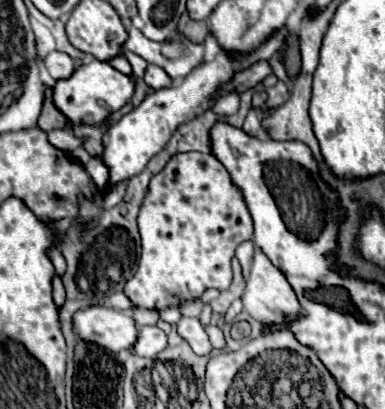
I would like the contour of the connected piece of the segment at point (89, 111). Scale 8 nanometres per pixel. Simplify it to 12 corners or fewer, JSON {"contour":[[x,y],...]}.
{"contour":[[92,59],[56,81],[74,125],[102,123],[130,101],[134,75]]}

